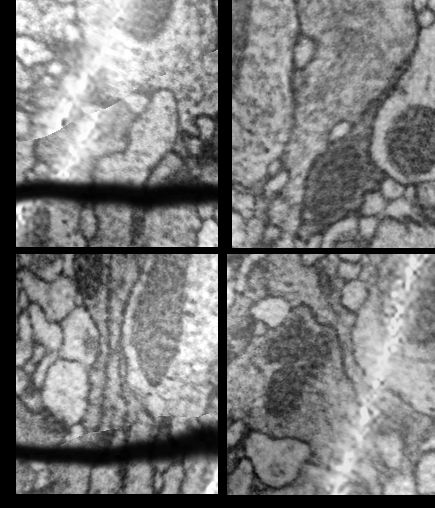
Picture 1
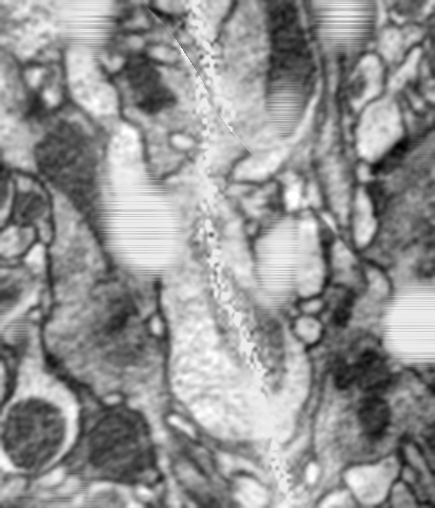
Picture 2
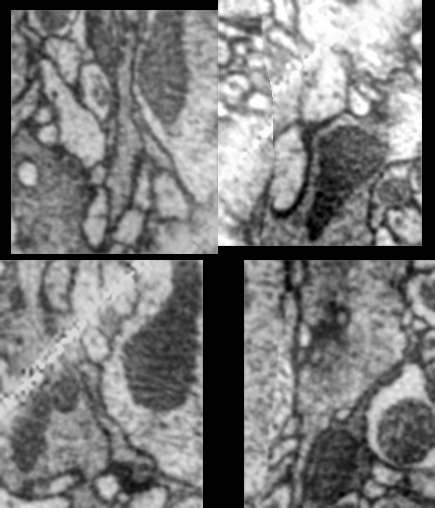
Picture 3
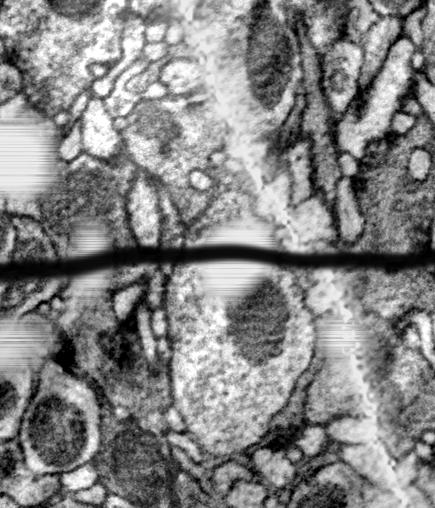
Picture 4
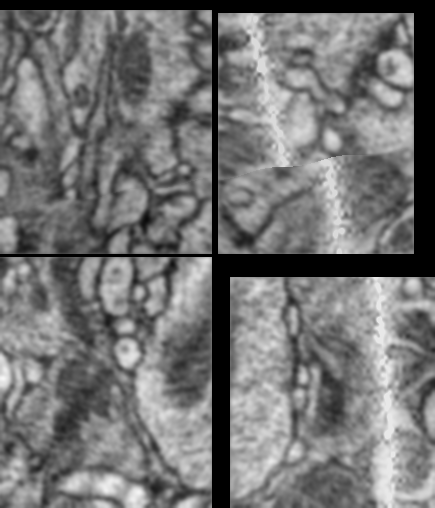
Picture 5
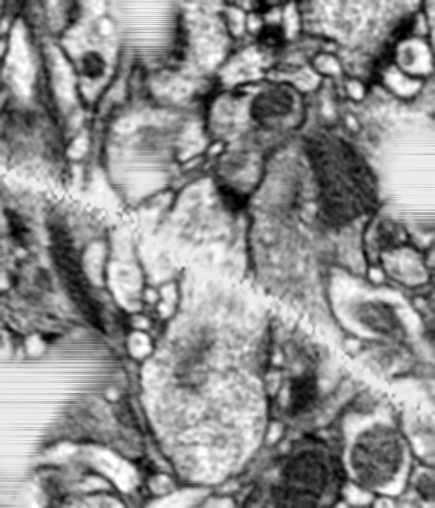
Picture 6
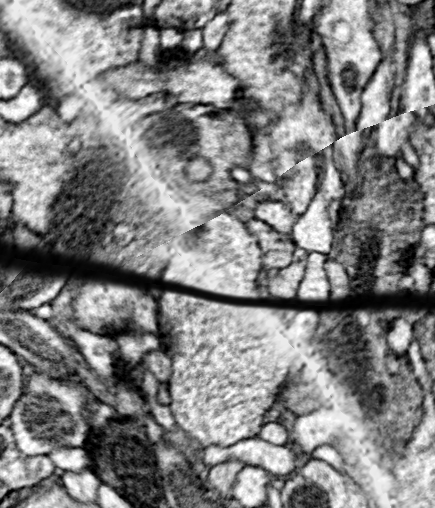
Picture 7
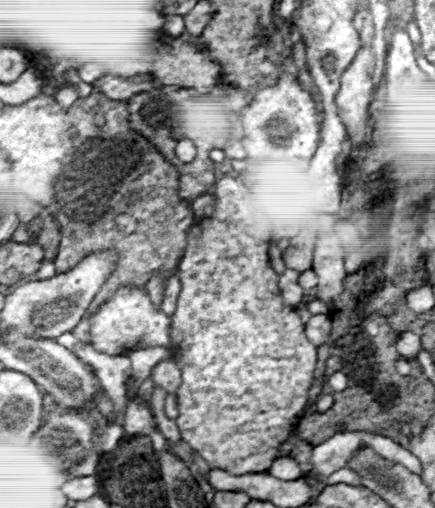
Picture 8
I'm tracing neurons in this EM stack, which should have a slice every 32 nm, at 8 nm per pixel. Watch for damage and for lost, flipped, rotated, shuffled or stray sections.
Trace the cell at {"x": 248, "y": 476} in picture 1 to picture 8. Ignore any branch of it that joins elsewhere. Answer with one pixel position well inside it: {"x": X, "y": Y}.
{"x": 405, "y": 493}

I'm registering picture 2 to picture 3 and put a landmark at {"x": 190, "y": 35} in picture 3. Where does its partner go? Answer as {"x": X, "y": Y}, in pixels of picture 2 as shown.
{"x": 265, "y": 41}

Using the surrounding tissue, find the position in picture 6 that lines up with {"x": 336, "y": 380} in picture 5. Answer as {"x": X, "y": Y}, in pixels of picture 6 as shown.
{"x": 311, "y": 355}

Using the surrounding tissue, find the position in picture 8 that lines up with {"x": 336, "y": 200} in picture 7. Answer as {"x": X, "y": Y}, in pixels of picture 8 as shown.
{"x": 342, "y": 152}

